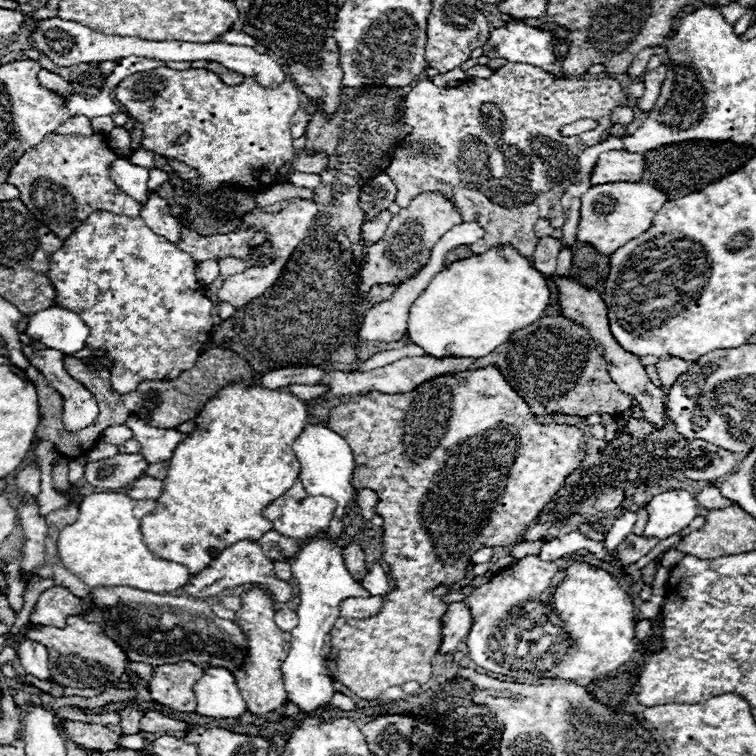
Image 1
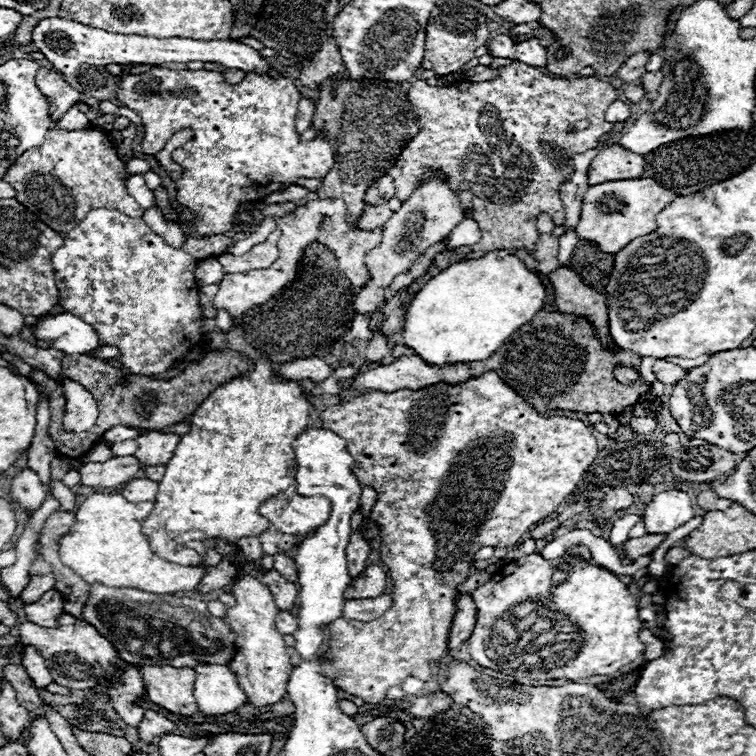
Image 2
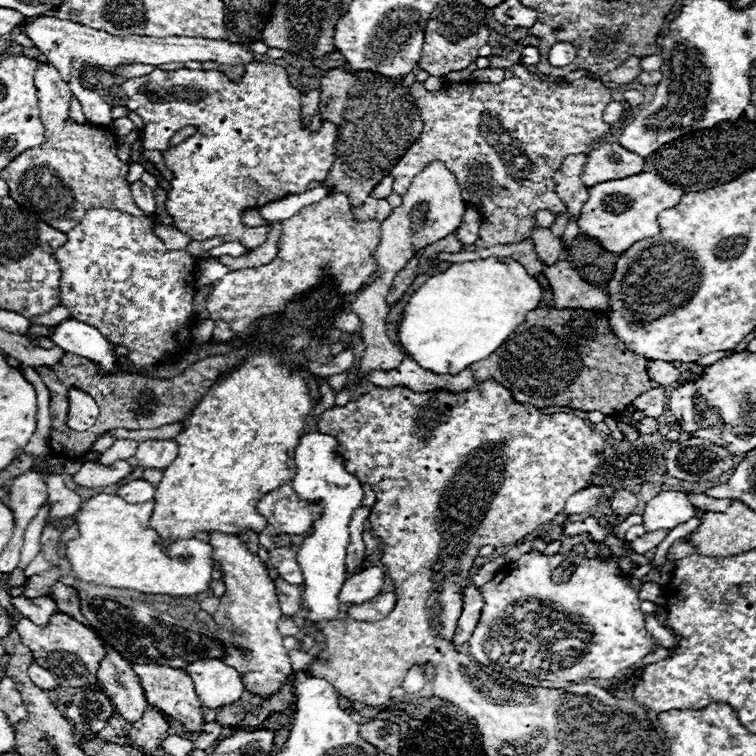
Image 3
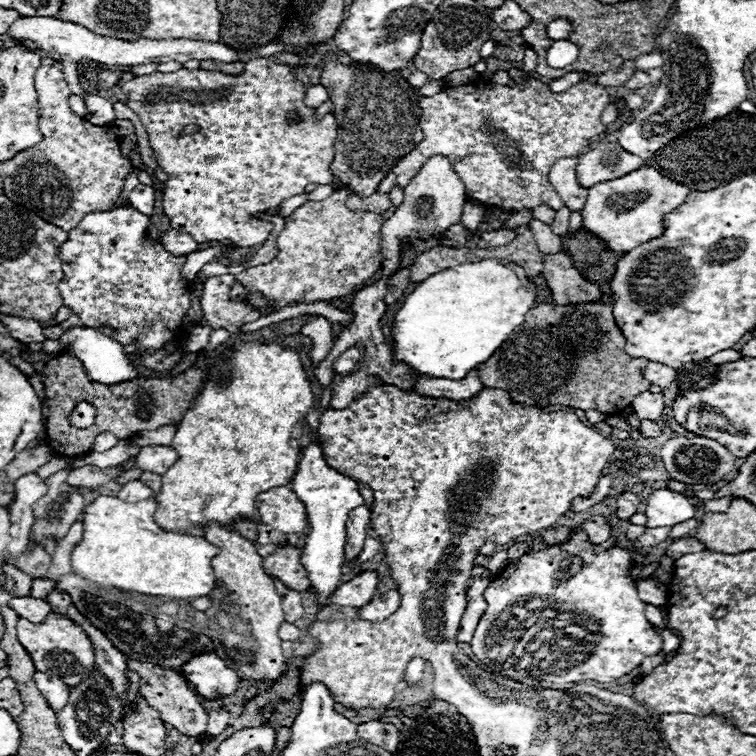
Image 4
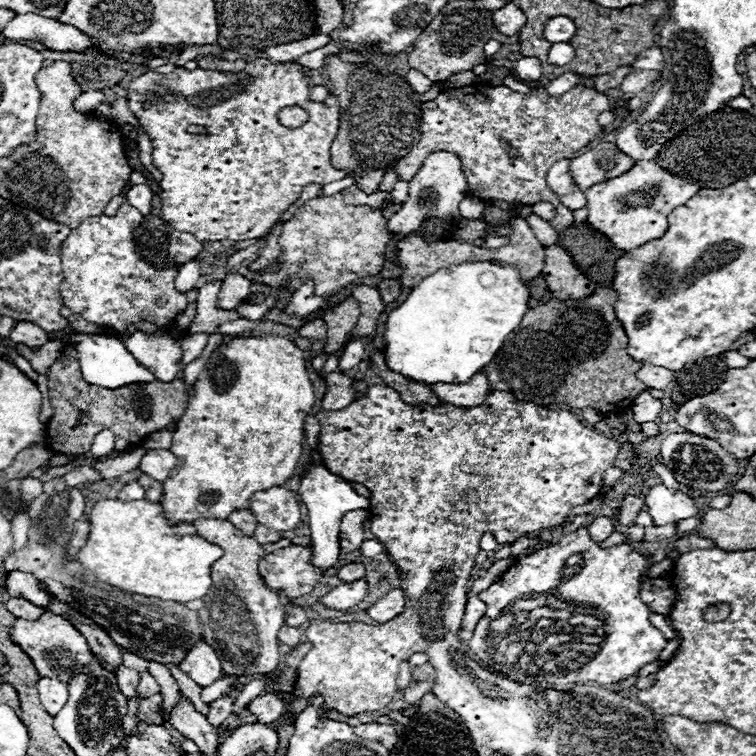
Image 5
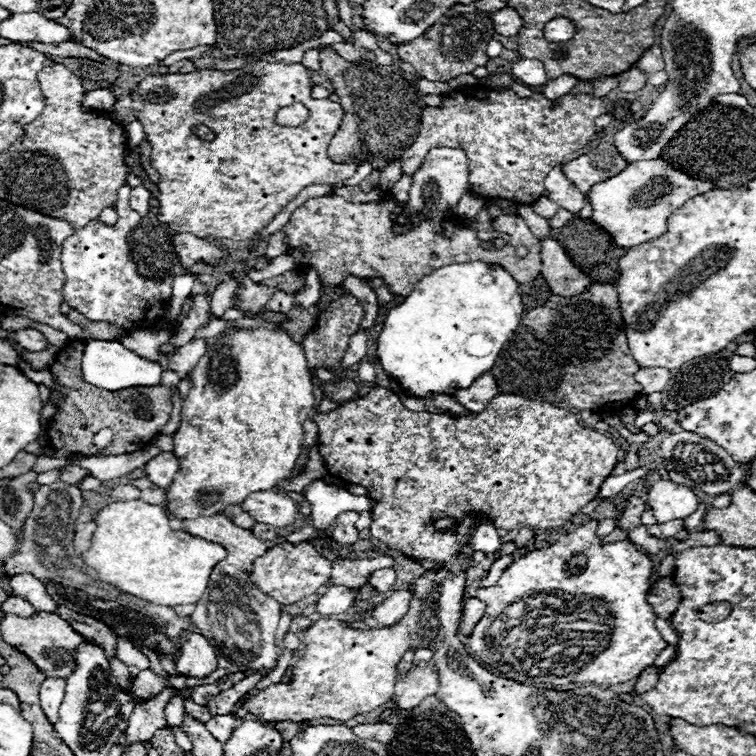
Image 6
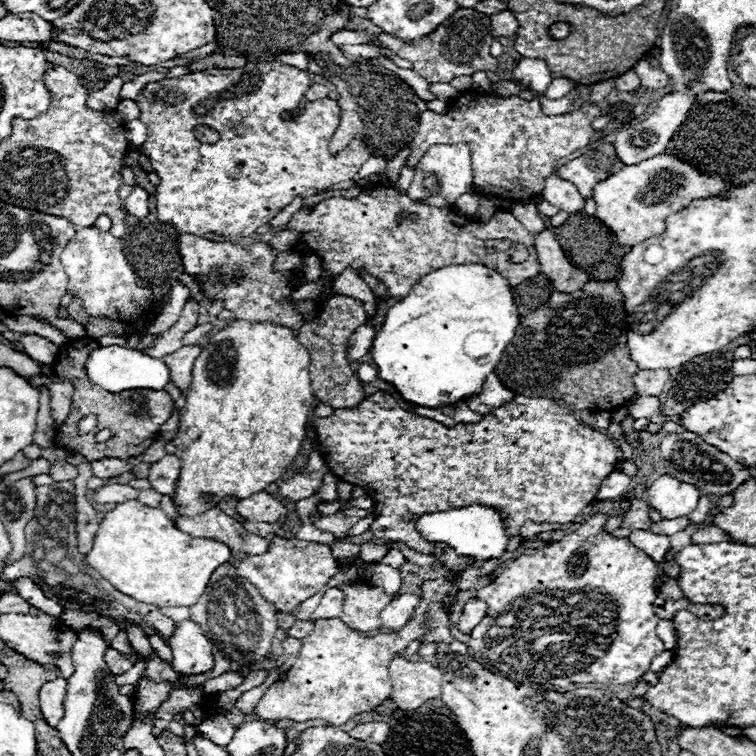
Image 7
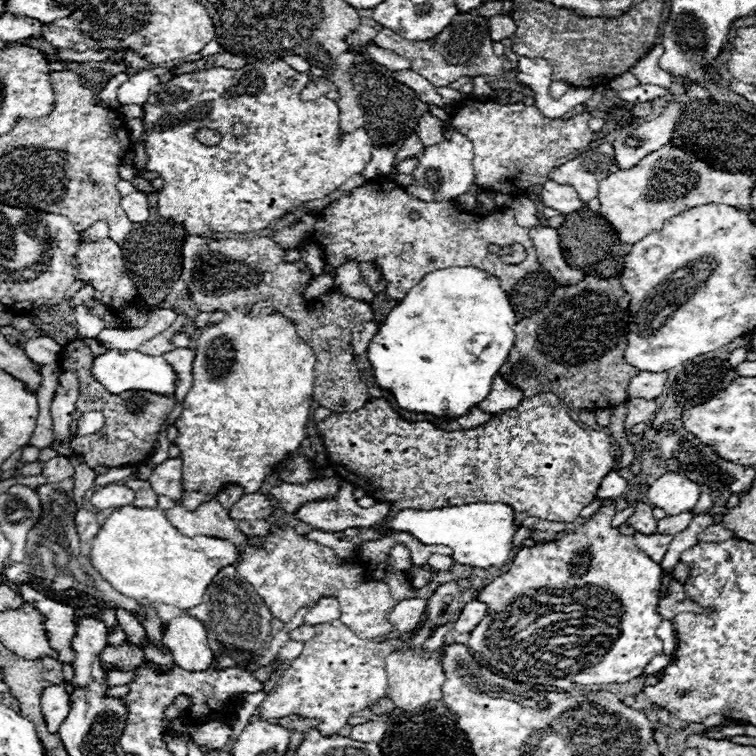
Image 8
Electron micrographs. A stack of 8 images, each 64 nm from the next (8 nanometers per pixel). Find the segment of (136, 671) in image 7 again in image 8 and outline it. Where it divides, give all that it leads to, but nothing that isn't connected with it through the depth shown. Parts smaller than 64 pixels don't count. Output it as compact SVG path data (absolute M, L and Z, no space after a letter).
M110 672L108 678L106 678L106 684L110 686L124 686L128 682L132 682L136 678L136 672Z

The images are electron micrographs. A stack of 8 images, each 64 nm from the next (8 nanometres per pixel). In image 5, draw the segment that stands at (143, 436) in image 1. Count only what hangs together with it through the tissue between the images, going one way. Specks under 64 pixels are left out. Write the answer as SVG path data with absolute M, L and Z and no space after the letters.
M158 448L158 450L148 450L148 452L142 456L138 468L140 468L144 474L152 476L154 480L164 482L164 480L170 476L172 468L176 466L176 460L178 460L178 458L176 458L170 450L162 450L162 448Z

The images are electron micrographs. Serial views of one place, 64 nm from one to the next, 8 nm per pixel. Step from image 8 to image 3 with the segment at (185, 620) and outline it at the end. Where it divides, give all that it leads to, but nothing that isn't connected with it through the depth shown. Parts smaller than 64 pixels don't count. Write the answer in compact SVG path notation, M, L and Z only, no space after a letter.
M222 660L192 662L186 672L194 680L194 690L204 708L222 708L242 698L244 686L240 674Z

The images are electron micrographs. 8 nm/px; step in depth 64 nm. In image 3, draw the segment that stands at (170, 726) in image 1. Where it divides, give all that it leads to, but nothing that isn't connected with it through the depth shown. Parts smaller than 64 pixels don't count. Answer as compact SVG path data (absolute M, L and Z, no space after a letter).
M148 706L142 720L132 724L130 738L146 750L156 750L156 748L160 748L160 742L162 742L164 734L168 732L168 728L170 728L168 720L158 710Z

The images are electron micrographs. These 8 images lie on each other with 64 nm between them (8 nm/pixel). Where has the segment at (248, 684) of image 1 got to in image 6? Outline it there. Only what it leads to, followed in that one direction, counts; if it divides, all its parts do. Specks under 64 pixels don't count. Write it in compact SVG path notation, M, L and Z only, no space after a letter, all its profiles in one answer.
M198 516L194 520L182 520L186 532L192 536L218 542L228 550L228 556L224 562L214 566L210 574L210 584L206 594L200 598L196 610L192 612L192 618L198 618L198 624L204 624L204 636L212 642L218 644L220 654L218 656L218 670L208 676L210 682L218 680L222 676L234 674L234 672L248 672L248 670L264 670L264 668L274 668L278 662L276 654L276 628L278 620L282 616L282 606L268 594L264 594L252 580L250 572L254 566L254 560L262 556L268 546L254 538L252 532L238 528L230 518L226 516Z

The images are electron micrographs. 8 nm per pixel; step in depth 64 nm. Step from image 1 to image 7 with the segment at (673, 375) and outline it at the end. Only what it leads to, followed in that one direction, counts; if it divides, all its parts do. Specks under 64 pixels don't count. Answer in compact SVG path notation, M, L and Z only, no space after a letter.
M640 370L634 376L638 396L660 396L668 380L670 380L668 370Z

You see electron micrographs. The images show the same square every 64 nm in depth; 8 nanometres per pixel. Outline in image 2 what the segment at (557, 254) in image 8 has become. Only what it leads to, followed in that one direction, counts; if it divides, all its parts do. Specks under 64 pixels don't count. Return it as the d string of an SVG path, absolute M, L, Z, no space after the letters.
M558 268L548 274L548 280L556 292L556 306L564 314L584 316L594 326L596 336L604 348L610 346L610 330L608 330L608 306L606 296L590 286L586 286L578 274L570 268Z

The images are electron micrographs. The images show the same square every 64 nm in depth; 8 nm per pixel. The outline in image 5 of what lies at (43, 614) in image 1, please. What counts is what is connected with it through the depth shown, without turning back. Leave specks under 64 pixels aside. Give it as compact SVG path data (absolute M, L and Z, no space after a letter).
M10 598L10 600L6 602L6 608L8 608L14 616L26 618L26 620L36 620L36 618L40 618L40 616L46 612L46 608L40 608L40 606L32 604L30 600L24 600L24 598Z

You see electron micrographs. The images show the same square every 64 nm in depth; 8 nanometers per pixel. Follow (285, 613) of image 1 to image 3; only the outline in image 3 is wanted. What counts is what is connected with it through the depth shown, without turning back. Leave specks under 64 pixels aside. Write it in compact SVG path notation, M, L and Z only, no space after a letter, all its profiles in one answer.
M286 616L280 618L280 622L278 622L278 630L280 630L282 636L298 636L298 626L294 624L292 618L286 618Z

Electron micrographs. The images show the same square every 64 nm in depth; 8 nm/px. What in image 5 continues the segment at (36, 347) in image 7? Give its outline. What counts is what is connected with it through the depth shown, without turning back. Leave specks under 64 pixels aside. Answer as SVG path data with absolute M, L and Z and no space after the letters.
M22 320L22 322L18 322L18 324L14 326L14 330L10 332L10 340L16 342L16 344L26 344L26 346L30 346L30 348L34 348L34 346L40 348L42 344L48 342L48 334L46 334L40 326L36 326L34 322Z

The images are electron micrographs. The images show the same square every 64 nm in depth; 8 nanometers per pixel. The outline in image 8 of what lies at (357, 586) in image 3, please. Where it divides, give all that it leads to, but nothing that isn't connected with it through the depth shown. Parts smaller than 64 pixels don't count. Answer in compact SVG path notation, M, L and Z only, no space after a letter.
M322 598L316 608L312 608L306 616L304 622L306 624L320 624L320 622L330 622L330 620L338 620L340 618L340 604L336 598Z

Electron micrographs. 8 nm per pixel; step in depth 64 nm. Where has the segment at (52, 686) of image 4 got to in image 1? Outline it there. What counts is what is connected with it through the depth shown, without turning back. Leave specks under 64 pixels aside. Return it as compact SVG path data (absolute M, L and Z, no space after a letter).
M22 636L18 640L18 660L20 666L26 674L32 674L40 680L48 680L50 678L50 670L48 670L48 650L44 644L34 642L26 636Z

